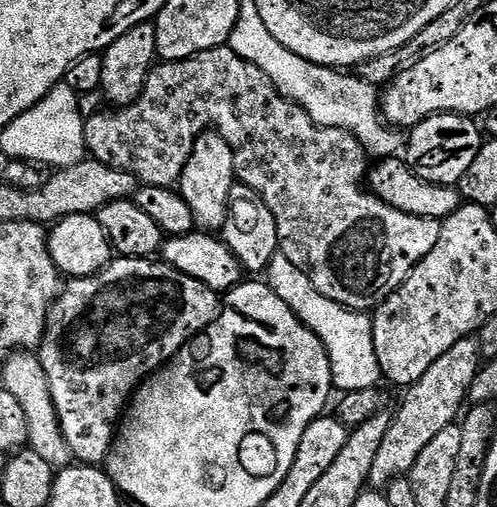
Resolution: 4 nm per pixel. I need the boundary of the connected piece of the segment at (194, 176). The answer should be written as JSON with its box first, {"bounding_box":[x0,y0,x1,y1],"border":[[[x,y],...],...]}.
{"bounding_box":[179,130,235,230],"border":[[[206,130],[193,141],[193,149],[187,158],[187,166],[183,166],[183,174],[179,181],[181,197],[191,206],[194,221],[202,229],[220,230],[225,227],[229,218],[229,200],[233,196],[235,183],[235,162],[233,161],[233,147],[215,130]]]}

